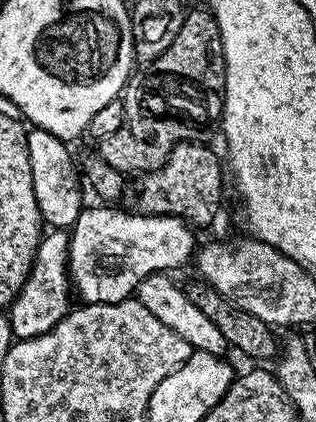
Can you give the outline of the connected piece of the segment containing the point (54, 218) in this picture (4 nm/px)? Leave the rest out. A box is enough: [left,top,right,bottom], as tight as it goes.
[28,127,82,230]

